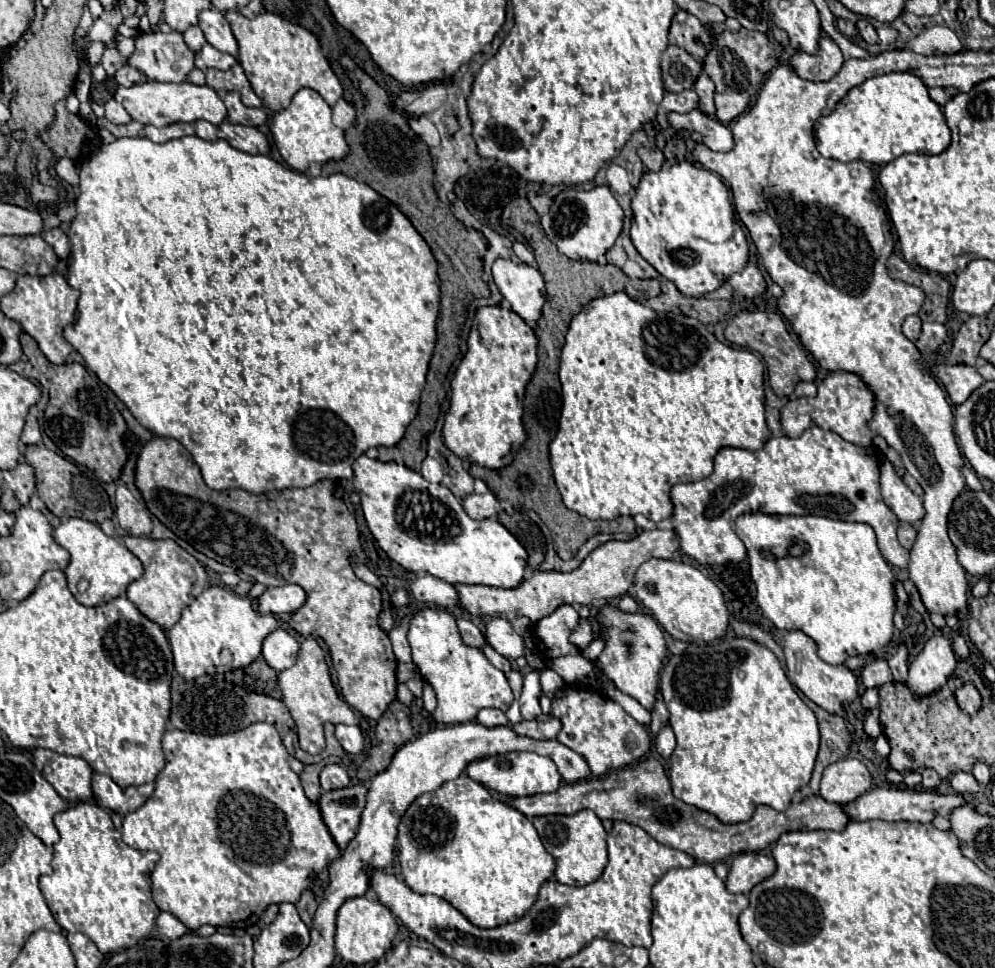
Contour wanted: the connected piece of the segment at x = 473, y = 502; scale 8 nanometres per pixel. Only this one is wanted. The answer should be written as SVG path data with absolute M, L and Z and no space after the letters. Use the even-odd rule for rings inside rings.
M470 493L464 497L462 501L464 505L464 511L472 517L472 519L486 519L486 517L496 517L498 511L500 511L500 503L496 499L494 493L484 493L484 495L478 495L478 493Z

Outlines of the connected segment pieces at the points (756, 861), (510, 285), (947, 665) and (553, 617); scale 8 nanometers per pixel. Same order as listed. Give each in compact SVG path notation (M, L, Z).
M740 853L734 857L730 873L726 877L726 887L732 893L748 895L754 885L772 877L776 871L776 861L764 853Z
M496 259L492 277L504 299L524 321L538 321L546 301L546 287L542 273L522 261Z
M932 635L910 663L906 685L910 685L914 693L932 693L938 685L942 685L942 681L948 679L954 667L956 655L950 641L944 635Z
M560 605L554 613L546 615L534 625L534 633L538 633L538 637L548 649L546 657L578 653L578 649L574 649L574 645L568 643L568 635L578 625L578 619L580 615L572 605Z

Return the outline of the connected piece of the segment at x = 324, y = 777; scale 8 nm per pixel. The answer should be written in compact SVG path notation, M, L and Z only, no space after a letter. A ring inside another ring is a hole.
M326 765L320 773L320 783L324 791L332 791L332 789L344 789L350 783L350 777L346 773L346 769L342 769L340 765Z

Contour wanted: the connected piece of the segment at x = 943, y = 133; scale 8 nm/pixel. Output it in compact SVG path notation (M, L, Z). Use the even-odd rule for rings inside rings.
M886 73L850 89L828 117L820 117L816 145L824 157L838 161L860 159L884 165L904 153L938 155L950 145L950 129L942 107L928 95L928 87L912 73Z

